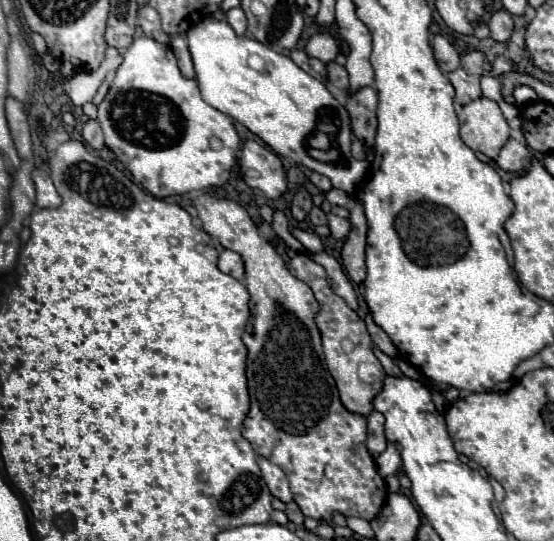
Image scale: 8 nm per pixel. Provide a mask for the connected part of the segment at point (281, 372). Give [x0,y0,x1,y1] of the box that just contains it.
[191,194,387,522]

